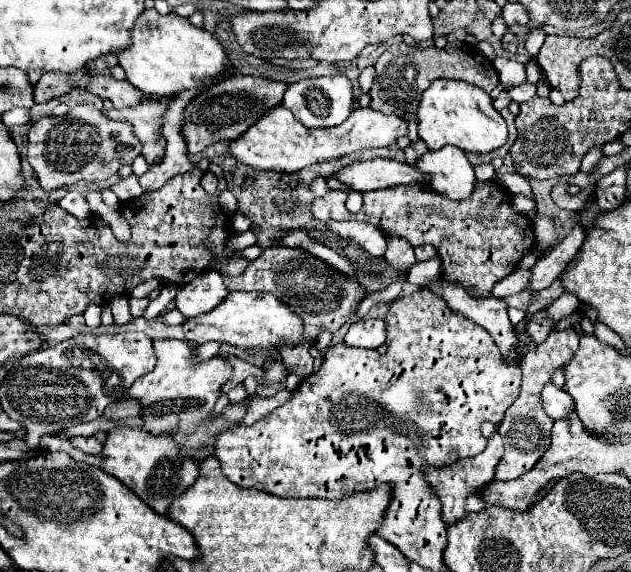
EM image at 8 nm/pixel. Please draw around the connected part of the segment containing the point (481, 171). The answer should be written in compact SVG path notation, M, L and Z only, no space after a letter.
M481 164L474 166L476 178L480 181L491 181L496 173L492 164Z

